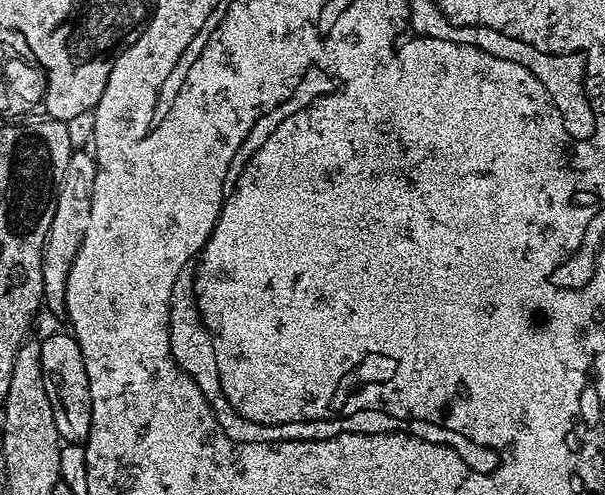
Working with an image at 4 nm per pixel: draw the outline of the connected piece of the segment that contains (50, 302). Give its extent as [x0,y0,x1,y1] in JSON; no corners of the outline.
[42,150,98,317]

